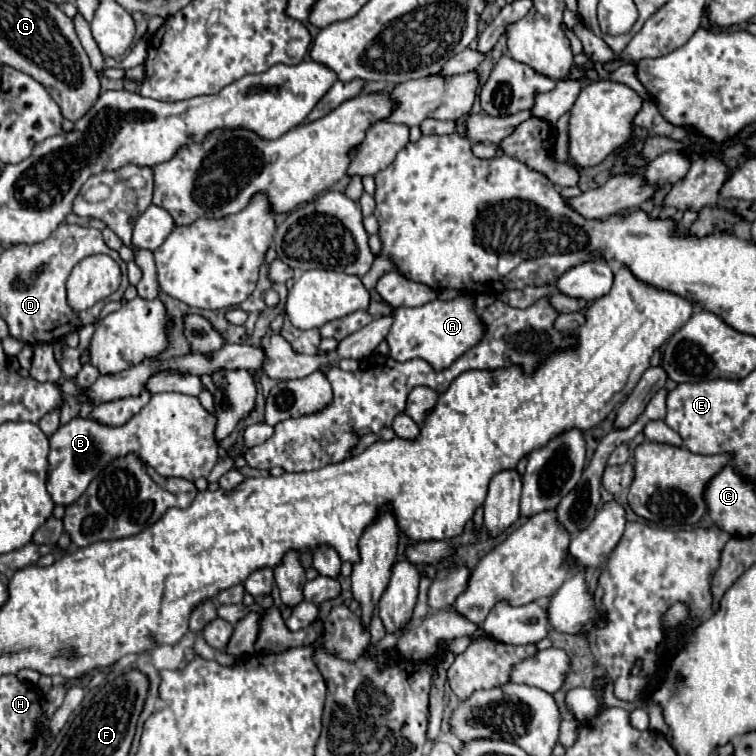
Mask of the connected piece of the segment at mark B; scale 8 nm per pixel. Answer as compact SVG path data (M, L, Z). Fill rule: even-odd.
M178 392L152 394L150 402L122 426L104 426L96 420L76 416L68 424L60 424L50 436L48 494L54 504L70 506L70 502L76 502L84 494L86 486L102 468L126 454L136 454L138 460L152 466L164 478L206 478L218 462L214 428L216 418L200 404L200 400Z

